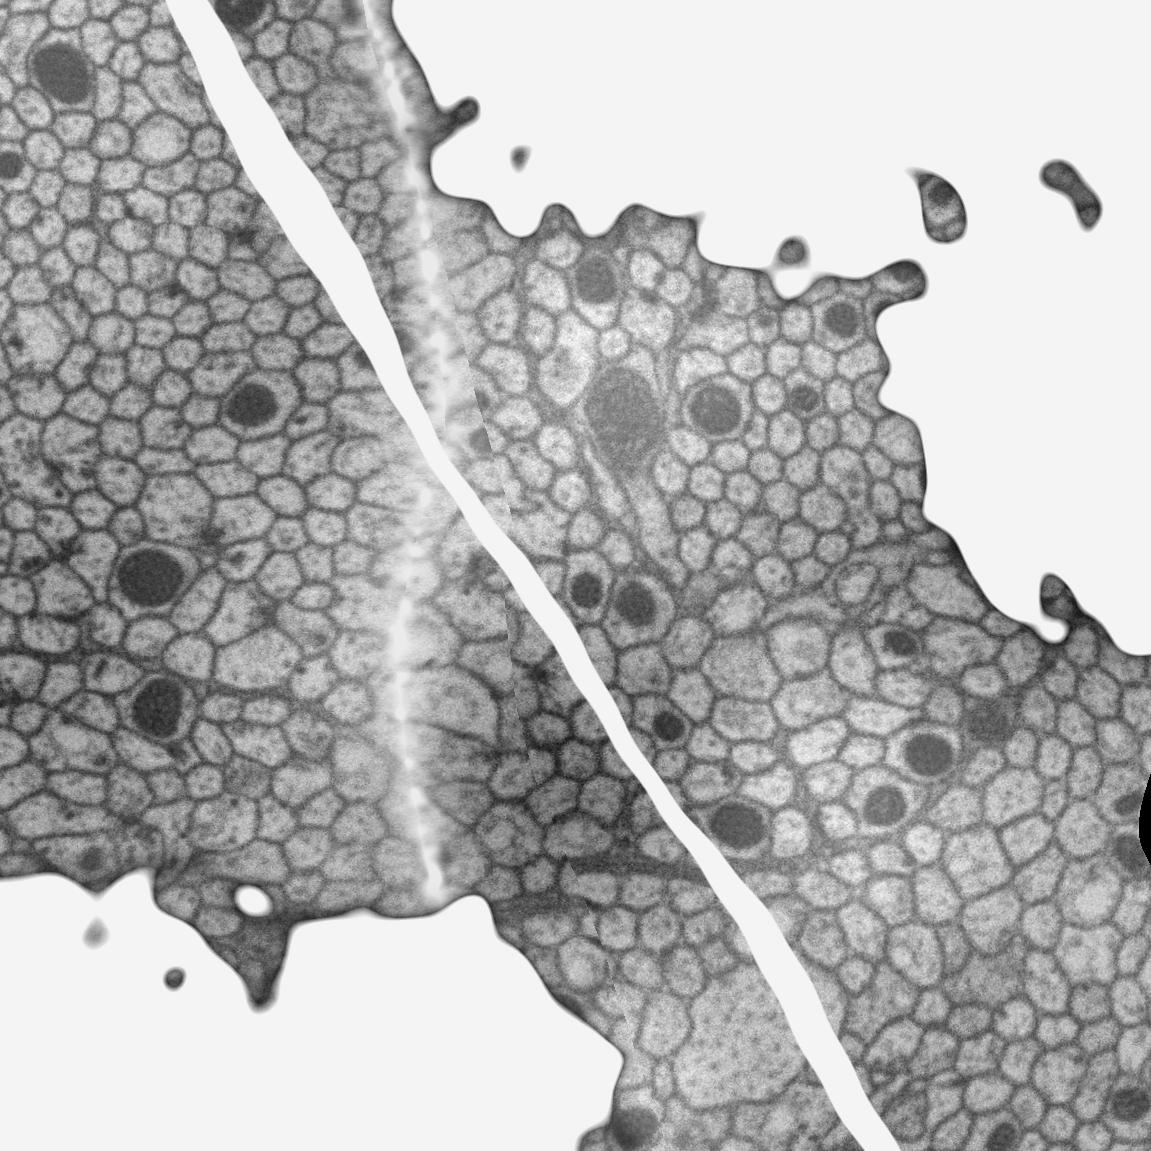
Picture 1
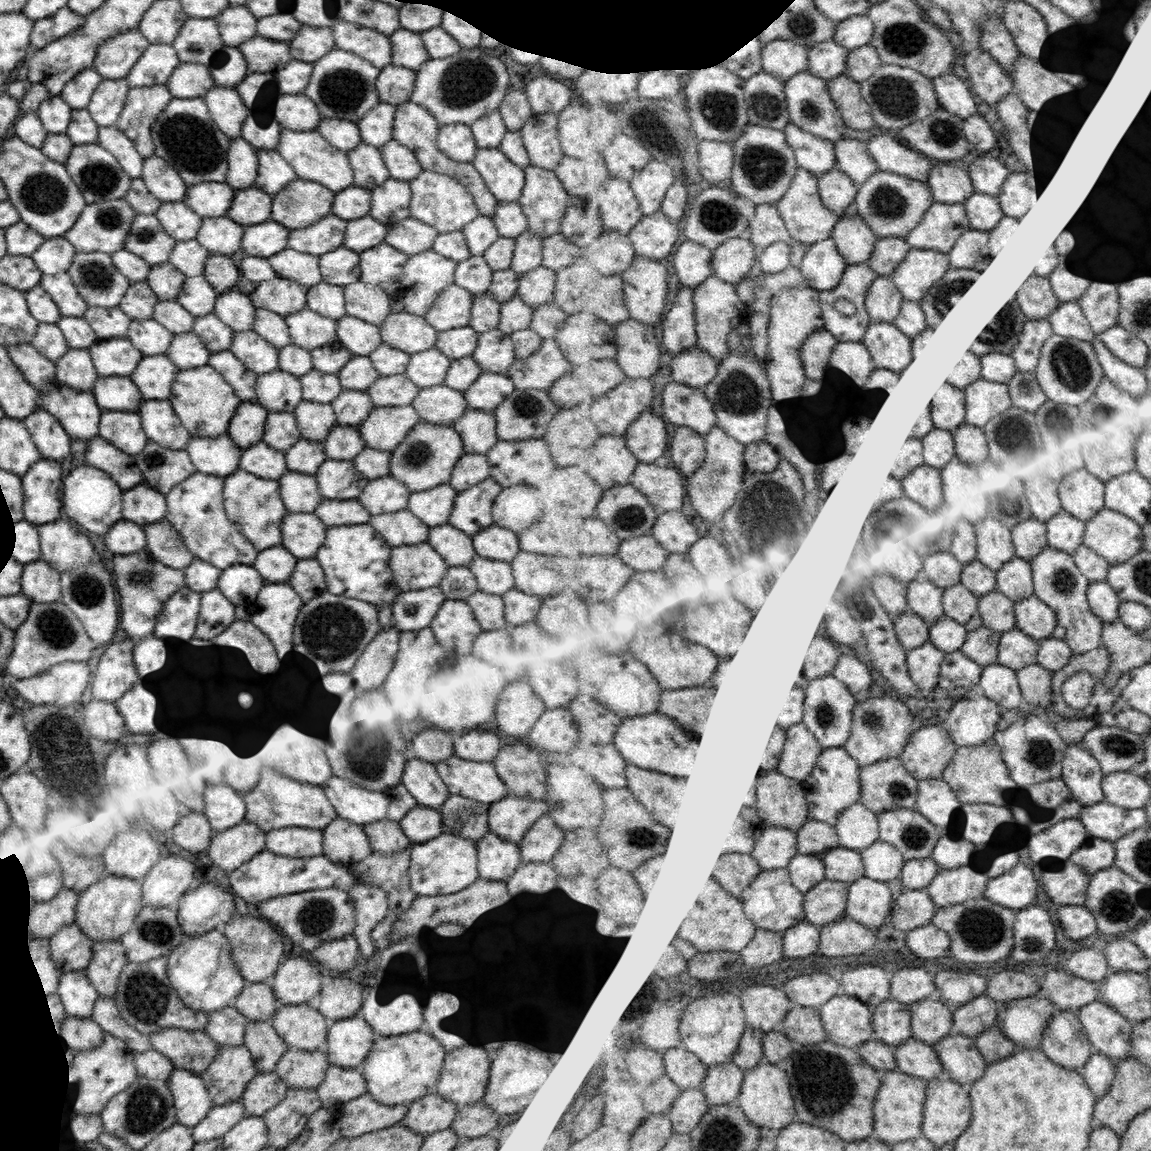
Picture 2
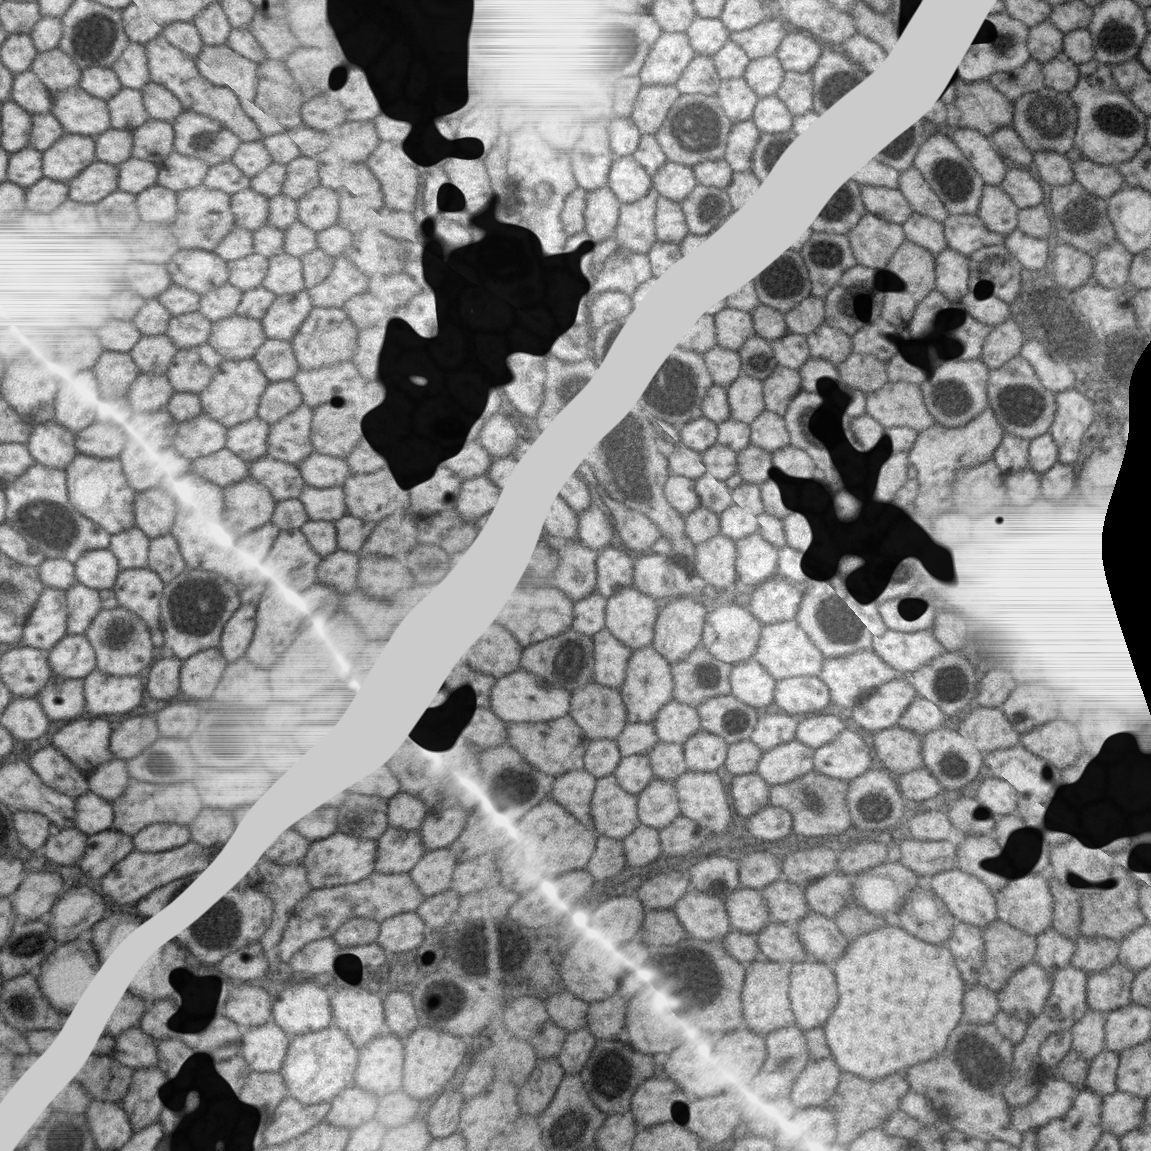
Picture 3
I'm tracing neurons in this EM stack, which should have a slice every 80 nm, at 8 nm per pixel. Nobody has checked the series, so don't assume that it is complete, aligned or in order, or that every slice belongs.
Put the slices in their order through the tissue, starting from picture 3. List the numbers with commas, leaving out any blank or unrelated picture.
3, 2, 1

